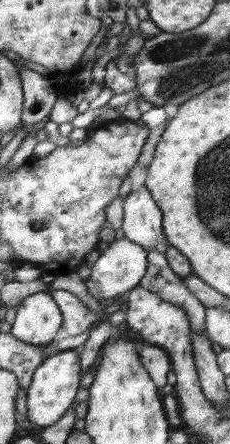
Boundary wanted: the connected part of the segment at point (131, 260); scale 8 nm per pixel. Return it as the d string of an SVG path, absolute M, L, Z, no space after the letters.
M120 234L113 243L102 247L101 255L92 266L89 279L85 282L87 293L95 299L112 298L116 302L126 291L130 292L139 286L141 277L146 275L145 269L148 269L148 265L148 253L145 253L142 244L135 243Z

